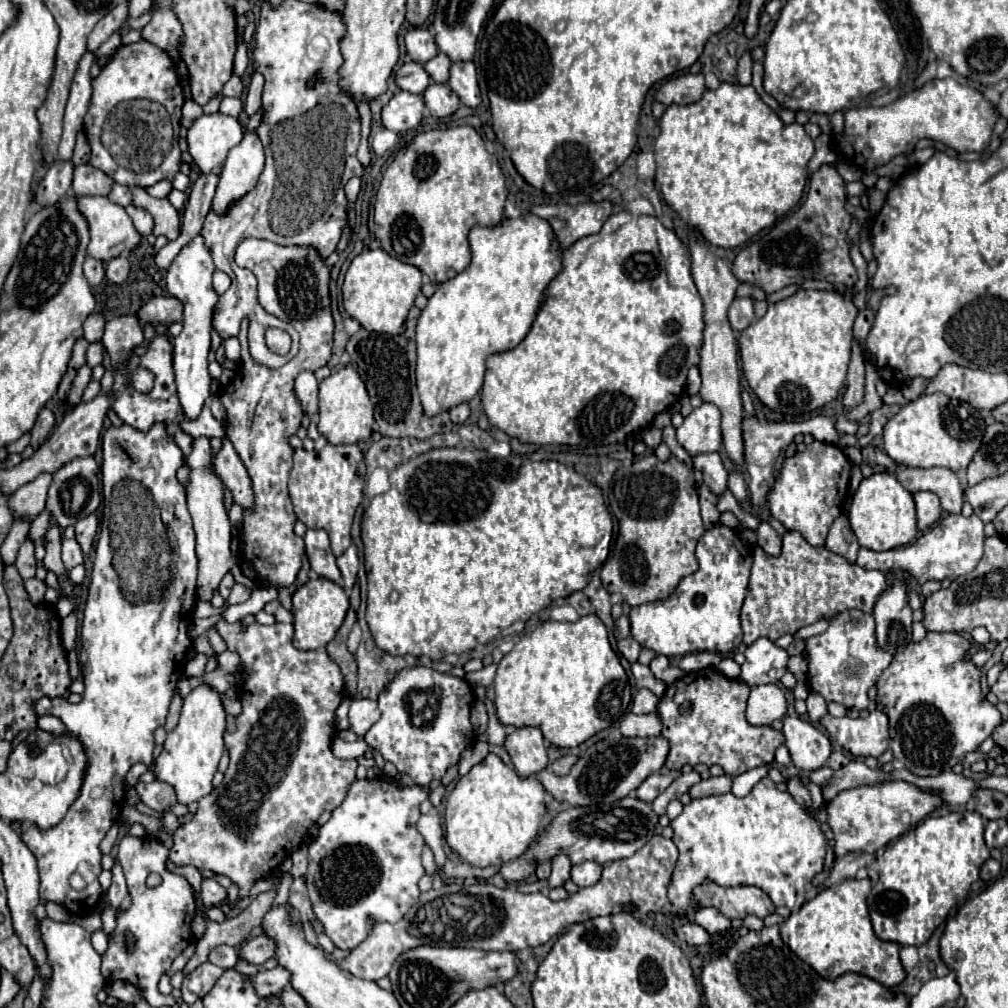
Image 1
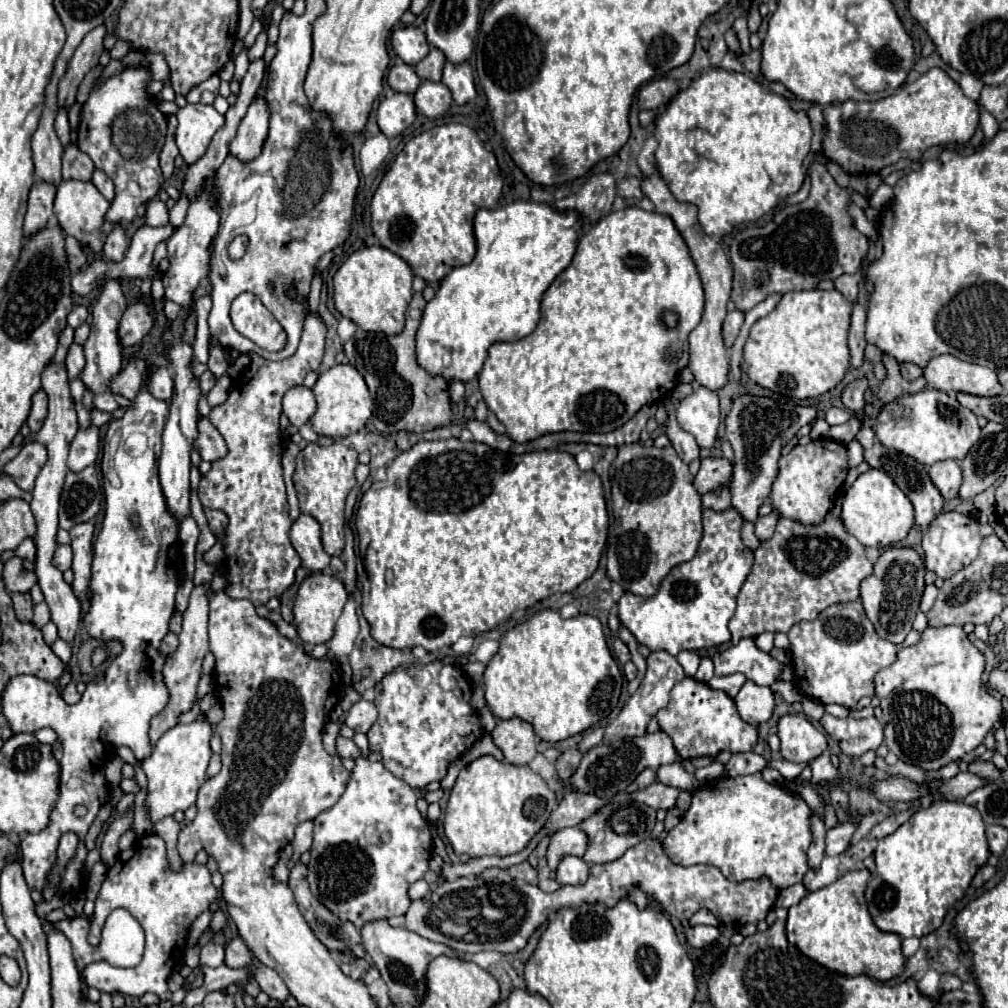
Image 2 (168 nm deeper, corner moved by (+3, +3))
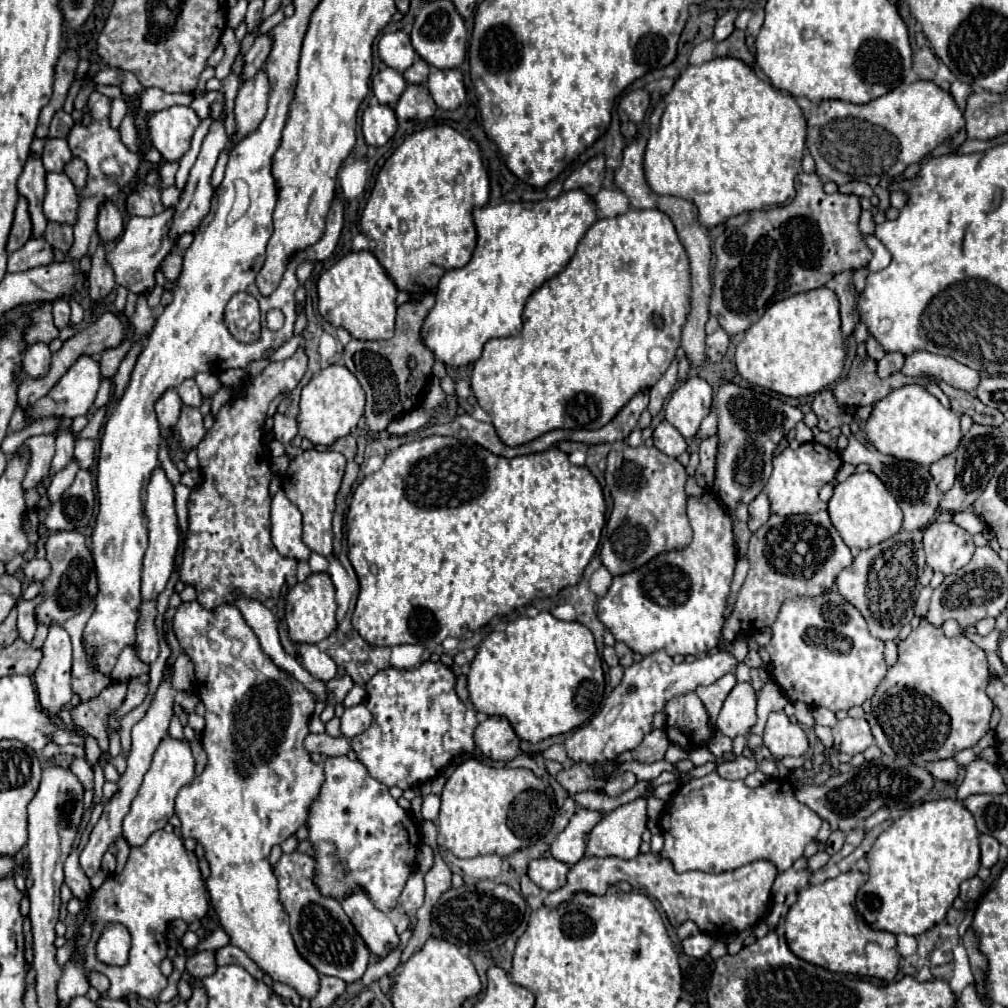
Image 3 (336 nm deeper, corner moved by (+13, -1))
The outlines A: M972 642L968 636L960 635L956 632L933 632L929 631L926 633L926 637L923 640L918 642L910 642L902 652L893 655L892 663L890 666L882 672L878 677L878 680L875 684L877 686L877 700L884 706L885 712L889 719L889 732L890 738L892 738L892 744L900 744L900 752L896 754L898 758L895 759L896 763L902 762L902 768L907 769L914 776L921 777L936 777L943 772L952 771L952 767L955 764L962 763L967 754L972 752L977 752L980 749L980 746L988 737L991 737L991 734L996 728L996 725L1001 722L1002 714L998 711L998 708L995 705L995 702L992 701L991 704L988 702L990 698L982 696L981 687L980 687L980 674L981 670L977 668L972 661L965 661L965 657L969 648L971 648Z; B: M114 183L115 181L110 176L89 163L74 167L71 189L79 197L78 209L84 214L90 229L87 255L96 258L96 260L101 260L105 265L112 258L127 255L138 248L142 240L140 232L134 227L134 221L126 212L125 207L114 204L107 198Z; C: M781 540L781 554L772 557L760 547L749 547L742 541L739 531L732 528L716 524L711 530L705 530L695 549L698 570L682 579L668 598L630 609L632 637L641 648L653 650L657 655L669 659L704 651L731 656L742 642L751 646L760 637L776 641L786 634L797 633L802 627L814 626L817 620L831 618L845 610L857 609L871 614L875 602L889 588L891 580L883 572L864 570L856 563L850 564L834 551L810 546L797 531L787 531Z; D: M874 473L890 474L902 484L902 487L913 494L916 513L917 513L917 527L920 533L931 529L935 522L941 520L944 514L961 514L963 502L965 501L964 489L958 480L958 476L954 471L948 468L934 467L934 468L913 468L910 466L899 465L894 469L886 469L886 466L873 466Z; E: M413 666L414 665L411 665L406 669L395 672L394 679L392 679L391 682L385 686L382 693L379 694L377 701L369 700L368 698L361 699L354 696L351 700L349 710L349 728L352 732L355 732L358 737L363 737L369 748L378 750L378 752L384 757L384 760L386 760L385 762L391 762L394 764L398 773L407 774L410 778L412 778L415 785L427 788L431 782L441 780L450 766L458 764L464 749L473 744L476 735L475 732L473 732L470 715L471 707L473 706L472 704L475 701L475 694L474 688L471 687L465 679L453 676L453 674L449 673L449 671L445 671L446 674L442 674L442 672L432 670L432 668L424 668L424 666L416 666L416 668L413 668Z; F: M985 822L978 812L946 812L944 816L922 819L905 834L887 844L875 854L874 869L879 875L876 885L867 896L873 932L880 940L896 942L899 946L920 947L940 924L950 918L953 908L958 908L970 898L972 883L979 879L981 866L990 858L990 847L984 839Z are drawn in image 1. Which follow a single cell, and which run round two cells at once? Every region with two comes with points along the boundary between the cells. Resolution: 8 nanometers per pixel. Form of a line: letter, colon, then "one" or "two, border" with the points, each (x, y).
A: one
B: two, border (79, 197), (81, 195), (102, 195), (106, 197)
C: two, border (754, 549), (752, 551), (752, 562), (748, 577), (748, 590), (740, 611), (743, 641)
D: two, border (913, 495), (917, 490), (931, 491), (939, 500), (944, 513)
E: two, border (377, 701), (380, 715), (363, 737)
F: one

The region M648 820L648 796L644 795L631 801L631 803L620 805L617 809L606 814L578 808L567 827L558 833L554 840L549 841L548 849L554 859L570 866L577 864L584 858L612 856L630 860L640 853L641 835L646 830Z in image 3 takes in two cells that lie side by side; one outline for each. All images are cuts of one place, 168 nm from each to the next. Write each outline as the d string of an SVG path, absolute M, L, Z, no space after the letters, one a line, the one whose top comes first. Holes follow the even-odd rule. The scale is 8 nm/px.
M642 795L639 799L625 805L620 805L613 811L602 814L602 818L593 827L587 842L585 858L617 857L630 860L639 855L642 844L641 835L646 830L648 822L648 796Z
M578 808L567 827L549 841L551 856L570 866L584 859L591 830L601 818L598 811Z

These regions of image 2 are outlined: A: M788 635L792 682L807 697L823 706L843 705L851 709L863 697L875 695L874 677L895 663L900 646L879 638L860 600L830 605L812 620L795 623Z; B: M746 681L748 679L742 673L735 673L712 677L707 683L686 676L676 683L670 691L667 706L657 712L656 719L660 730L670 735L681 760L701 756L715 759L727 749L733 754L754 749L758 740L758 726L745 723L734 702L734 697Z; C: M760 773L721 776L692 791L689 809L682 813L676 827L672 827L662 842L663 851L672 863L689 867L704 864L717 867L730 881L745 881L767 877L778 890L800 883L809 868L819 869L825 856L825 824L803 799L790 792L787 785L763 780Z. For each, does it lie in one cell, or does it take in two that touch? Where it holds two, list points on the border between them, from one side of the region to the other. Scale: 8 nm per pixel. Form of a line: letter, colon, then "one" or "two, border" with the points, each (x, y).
A: one
B: two, border (705, 683), (712, 688), (722, 690), (733, 698)
C: two, border (814, 814), (809, 821), (811, 840), (806, 850), (806, 863), (810, 867)

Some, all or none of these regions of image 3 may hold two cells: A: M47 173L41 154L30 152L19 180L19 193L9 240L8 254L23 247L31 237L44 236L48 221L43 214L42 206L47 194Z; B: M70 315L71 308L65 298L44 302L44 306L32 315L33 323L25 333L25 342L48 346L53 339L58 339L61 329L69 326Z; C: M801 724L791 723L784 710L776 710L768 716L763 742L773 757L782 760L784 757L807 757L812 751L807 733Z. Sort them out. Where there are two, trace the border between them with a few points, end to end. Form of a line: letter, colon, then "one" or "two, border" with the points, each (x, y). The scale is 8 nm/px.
A: two, border (20, 196), (22, 195), (28, 203), (32, 235)
B: two, border (52, 302), (51, 315), (53, 324), (59, 330)
C: one

